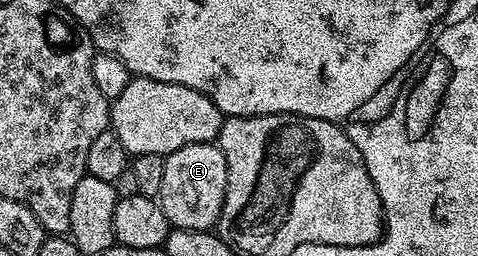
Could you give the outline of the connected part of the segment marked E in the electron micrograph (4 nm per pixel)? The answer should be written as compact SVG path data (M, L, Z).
M215 143L182 146L164 157L164 165L166 170L162 174L162 190L158 199L169 225L172 228L203 232L215 229L220 218L222 202L226 198L226 158L222 158L222 150L219 146Z

